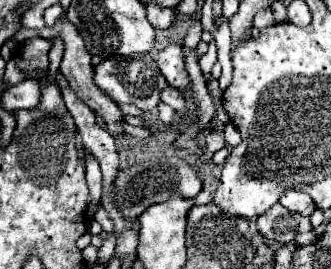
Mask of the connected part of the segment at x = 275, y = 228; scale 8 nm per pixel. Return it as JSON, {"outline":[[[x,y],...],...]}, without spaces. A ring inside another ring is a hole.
{"outline":[[[275,204],[265,214],[261,214],[257,218],[257,228],[265,238],[279,244],[289,244],[297,234],[313,230],[309,218],[301,214],[291,214],[281,204]]]}

